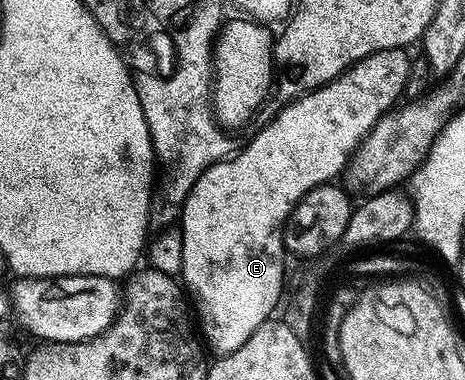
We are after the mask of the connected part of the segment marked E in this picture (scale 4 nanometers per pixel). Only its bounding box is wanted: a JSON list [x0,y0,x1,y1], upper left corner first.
[182,48,412,355]

